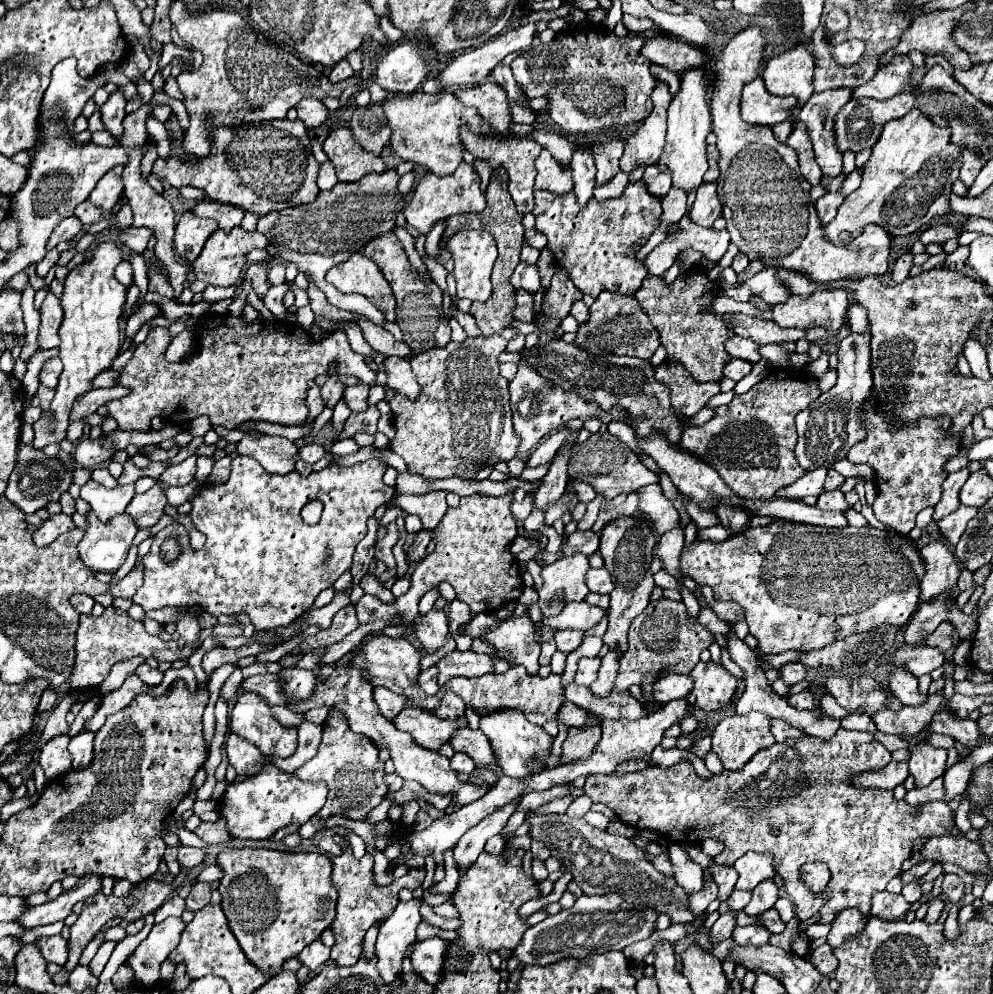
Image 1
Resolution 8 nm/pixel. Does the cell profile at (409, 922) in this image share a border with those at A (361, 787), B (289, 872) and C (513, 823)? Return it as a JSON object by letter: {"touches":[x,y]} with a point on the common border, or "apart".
{"A":"apart","B":"apart","C":"apart"}

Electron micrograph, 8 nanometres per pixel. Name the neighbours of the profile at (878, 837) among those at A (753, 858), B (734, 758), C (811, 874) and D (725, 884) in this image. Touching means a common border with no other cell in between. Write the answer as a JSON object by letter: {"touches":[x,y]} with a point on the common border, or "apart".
{"A":{"touches":[759,852]},"B":{"touches":[750,759]},"C":{"touches":[807,882]},"D":{"touches":[725,864]}}

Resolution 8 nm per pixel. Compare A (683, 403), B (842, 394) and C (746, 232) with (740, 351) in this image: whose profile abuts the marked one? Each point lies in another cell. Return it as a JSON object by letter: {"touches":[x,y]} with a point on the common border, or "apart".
{"A":"apart","B":"apart","C":"apart"}

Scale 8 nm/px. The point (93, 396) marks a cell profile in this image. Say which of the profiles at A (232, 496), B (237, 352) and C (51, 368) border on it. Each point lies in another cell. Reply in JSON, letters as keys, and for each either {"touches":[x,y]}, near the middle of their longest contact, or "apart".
{"A":"apart","B":{"touches":[122,395]},"C":"apart"}

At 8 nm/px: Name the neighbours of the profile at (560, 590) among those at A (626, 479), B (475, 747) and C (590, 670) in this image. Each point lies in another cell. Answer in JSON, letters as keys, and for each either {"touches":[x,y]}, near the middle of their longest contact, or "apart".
{"A":"apart","B":"apart","C":"apart"}

